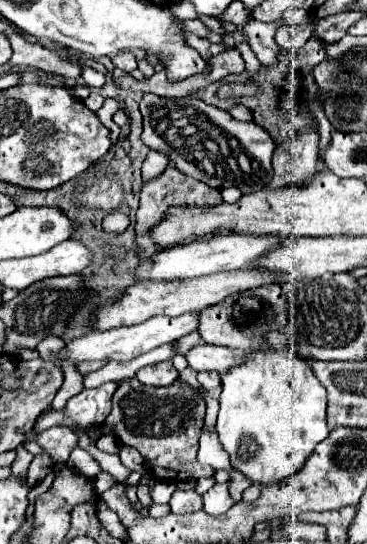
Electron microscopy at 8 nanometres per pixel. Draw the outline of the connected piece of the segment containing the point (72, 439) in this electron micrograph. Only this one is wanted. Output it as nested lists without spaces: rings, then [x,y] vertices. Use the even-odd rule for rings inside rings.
[[[54,427],[50,431],[46,431],[46,435],[38,437],[38,443],[42,449],[48,449],[52,455],[54,465],[64,463],[70,457],[70,451],[74,447],[78,447],[78,433],[74,431],[66,431],[66,427]]]

